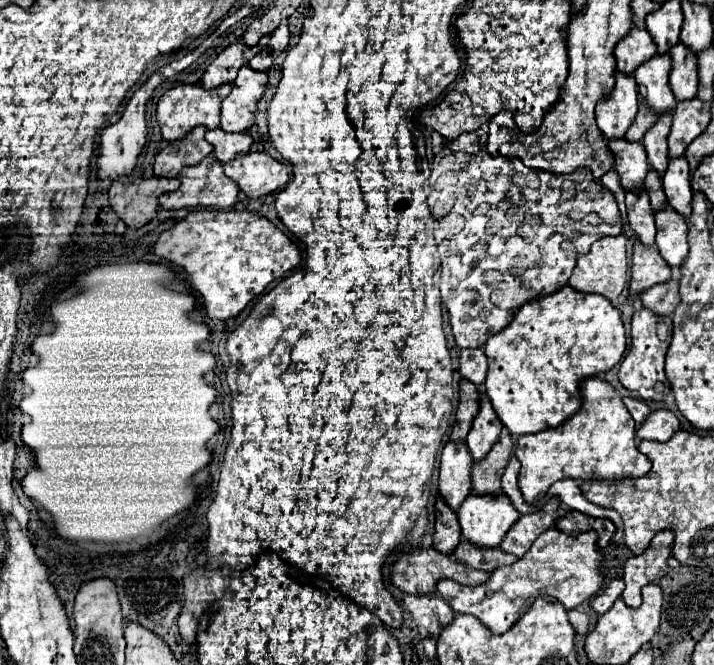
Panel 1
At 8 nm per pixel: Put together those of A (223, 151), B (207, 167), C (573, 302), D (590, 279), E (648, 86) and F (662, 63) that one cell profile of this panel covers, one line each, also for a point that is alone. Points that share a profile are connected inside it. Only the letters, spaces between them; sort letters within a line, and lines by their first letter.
A
B
C
D
E F

